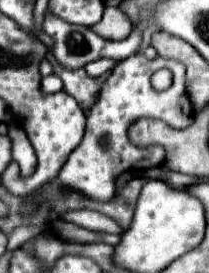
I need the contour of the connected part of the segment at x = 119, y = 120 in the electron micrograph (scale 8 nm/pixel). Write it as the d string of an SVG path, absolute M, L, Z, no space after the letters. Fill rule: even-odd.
M135 53L117 63L111 71L107 81L101 85L99 97L87 113L87 129L81 145L69 155L67 163L63 165L59 177L51 181L47 187L73 187L91 199L109 201L115 195L115 181L121 173L131 169L151 169L163 163L165 149L161 145L137 147L131 143L127 131L129 125L137 119L151 117L161 119L173 129L185 129L193 123L193 109L189 97L185 93L185 67L175 59L155 57L149 61L143 53ZM159 69L169 69L173 73L173 83L165 91L155 91L151 85L151 75ZM101 139L105 141L101 147ZM153 161L153 163L151 163Z

